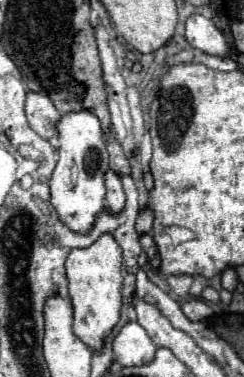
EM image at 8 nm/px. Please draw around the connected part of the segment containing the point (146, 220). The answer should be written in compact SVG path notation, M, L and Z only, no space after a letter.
M143 208L137 218L137 232L139 234L151 232L151 226L153 226L153 212L151 212L151 208Z

